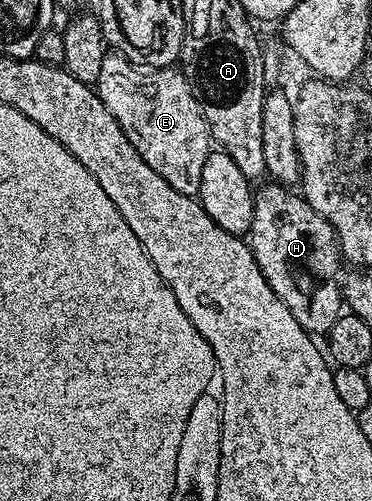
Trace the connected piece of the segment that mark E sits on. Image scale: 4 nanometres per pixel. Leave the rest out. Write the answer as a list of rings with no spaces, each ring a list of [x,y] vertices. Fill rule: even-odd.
[[[111,51],[101,65],[95,88],[141,159],[177,192],[191,198],[198,196],[202,168],[213,149],[213,140],[200,103],[193,97],[182,70],[175,67],[143,70]]]

